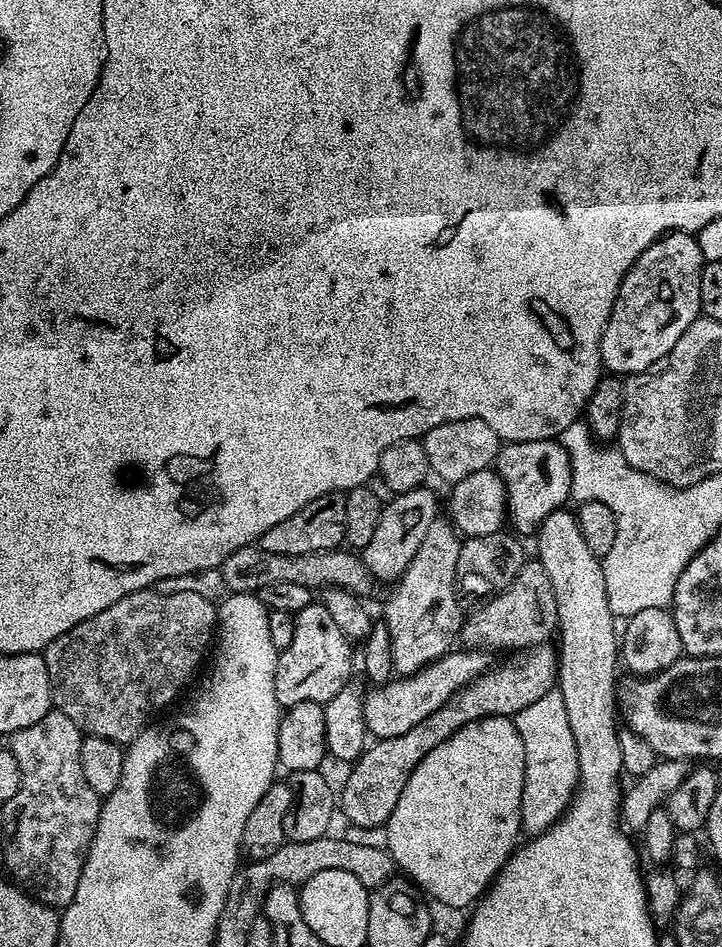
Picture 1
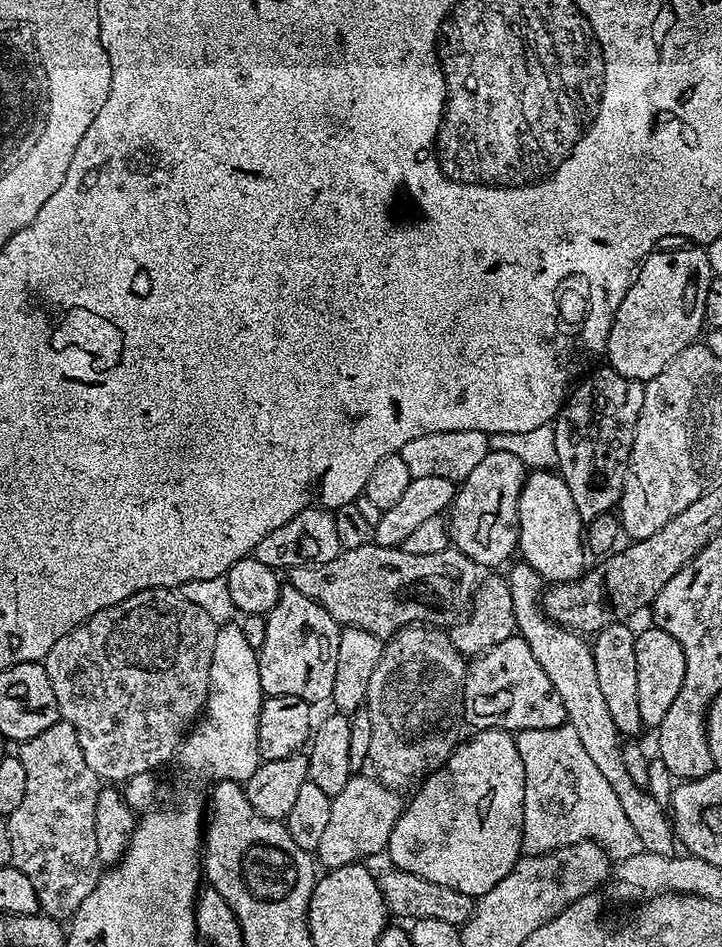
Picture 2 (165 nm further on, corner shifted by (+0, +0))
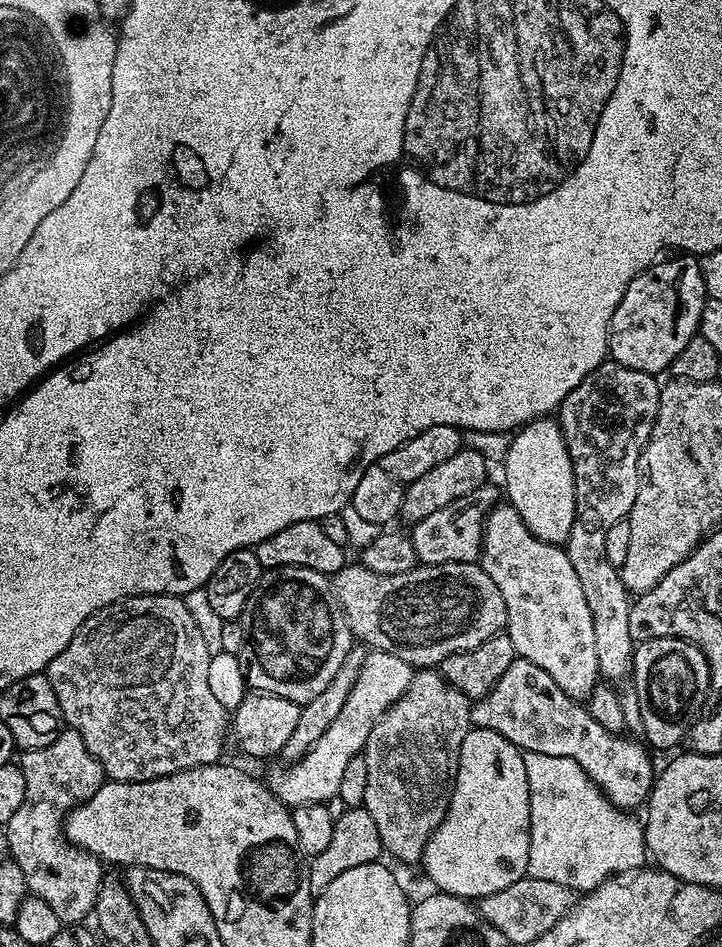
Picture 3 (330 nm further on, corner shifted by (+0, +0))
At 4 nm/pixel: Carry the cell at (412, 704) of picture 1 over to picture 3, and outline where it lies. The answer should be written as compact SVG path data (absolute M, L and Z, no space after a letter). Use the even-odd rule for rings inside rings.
M517 659L498 678L494 690L490 690L480 700L471 705L472 724L478 728L489 728L502 738L524 752L537 752L538 754L554 754L558 758L570 758L576 760L582 770L594 783L599 786L601 792L615 808L625 810L636 810L643 805L652 792L652 781L654 779L654 768L652 772L652 760L648 757L649 749L639 739L629 738L624 734L617 734L610 730L602 730L594 718L590 718L587 707L581 701L572 700L560 689L558 682L542 670L542 666L534 666L534 662Z

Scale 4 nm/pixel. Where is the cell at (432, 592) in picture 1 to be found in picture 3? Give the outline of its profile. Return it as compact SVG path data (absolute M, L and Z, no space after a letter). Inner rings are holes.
M436 670L415 673L402 698L378 718L362 753L366 762L363 808L378 826L380 847L396 860L412 864L424 855L426 842L438 830L456 785L462 738L472 724L467 696L450 686Z

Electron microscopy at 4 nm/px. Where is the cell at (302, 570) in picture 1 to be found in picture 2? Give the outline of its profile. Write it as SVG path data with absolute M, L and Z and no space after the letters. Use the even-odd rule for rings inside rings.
M367 542L357 549L342 550L330 558L330 562L287 569L286 584L318 602L318 606L322 606L322 610L326 610L336 624L366 630L381 638L391 638L401 628L412 625L435 626L441 630L451 628L469 611L478 583L476 572L477 564L451 546L438 554L406 554L403 547L387 548Z

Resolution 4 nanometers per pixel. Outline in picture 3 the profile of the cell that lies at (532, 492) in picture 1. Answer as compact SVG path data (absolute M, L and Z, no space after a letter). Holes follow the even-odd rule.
M485 482L478 490L450 502L450 506L442 506L442 510L434 510L434 514L422 518L422 522L411 525L410 535L414 542L414 554L420 564L474 564L480 558L480 543L484 541L484 520L496 507L498 497L492 482Z

